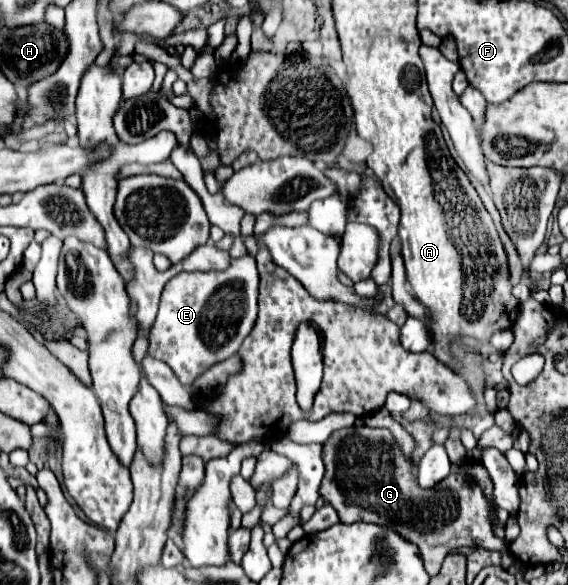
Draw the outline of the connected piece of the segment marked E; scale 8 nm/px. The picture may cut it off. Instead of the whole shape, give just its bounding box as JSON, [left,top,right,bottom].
[149,254,259,386]

